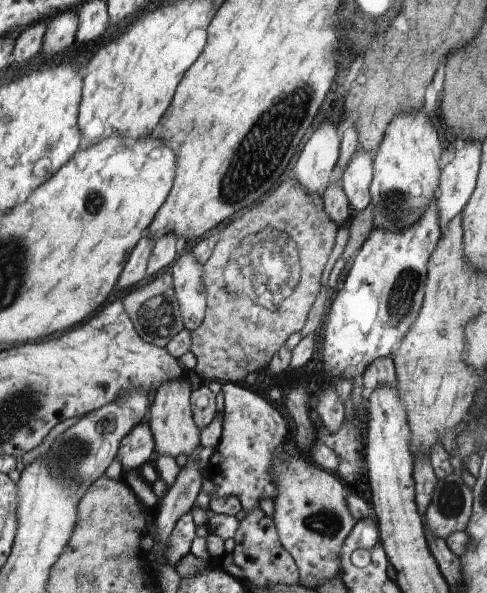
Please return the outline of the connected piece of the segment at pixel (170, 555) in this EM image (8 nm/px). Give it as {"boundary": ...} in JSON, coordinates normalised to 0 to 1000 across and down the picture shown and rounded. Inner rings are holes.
{"boundary":[[[388,862],[368,875],[351,902],[349,916],[335,927],[339,948],[361,954],[378,938],[384,938],[384,933],[392,931],[392,917],[400,904],[405,904],[405,884],[396,877],[396,867]]]}

